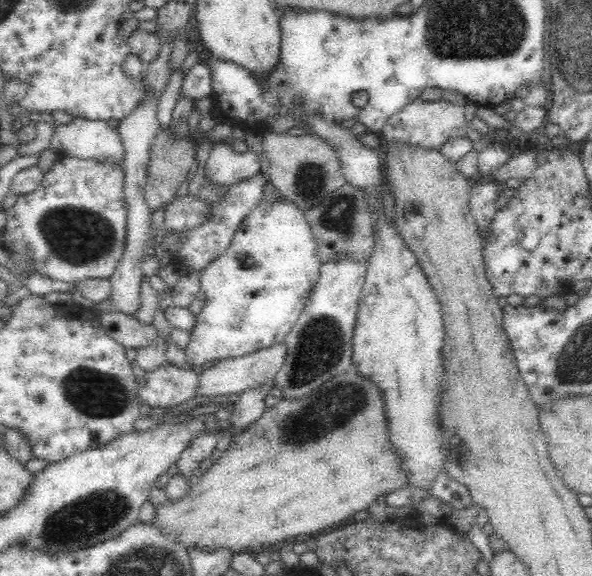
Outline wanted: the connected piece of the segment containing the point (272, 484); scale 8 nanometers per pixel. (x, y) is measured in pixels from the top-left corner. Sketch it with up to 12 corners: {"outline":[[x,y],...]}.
{"outline":[[382,396],[280,398],[152,526],[236,553],[408,488]]}

